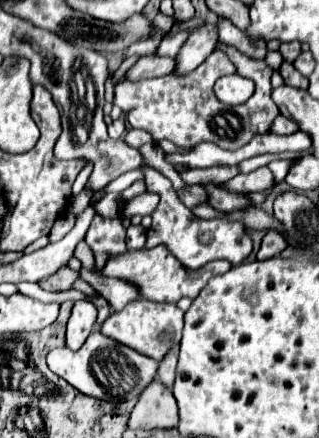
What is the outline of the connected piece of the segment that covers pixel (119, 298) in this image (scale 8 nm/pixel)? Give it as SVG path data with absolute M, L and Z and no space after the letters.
M80 267L78 275L80 275L82 281L90 283L94 287L94 291L100 297L104 297L114 311L122 309L126 303L130 303L134 299L140 299L138 289L132 283L126 283L126 281L120 281L120 279L110 279L110 277L104 277L102 273L100 275L90 273L86 267Z

